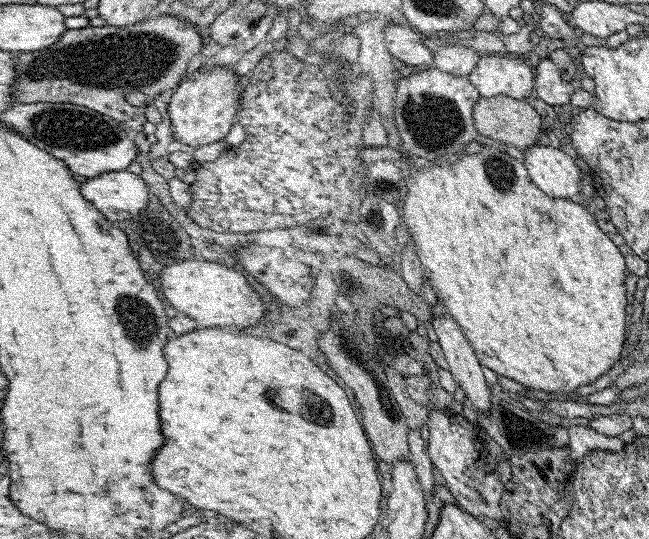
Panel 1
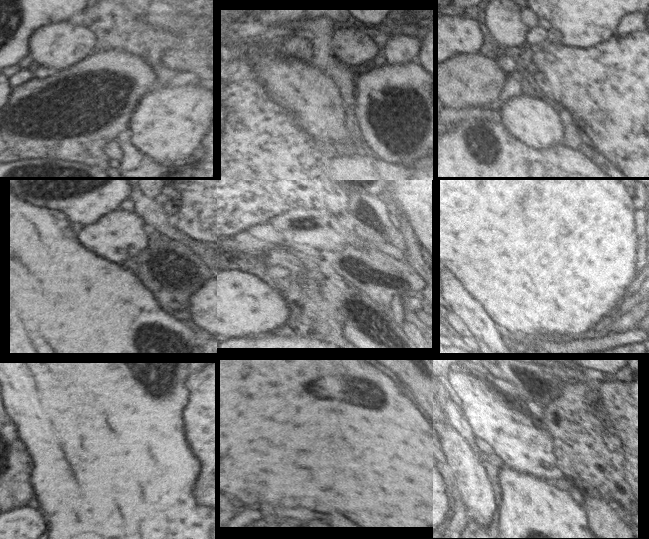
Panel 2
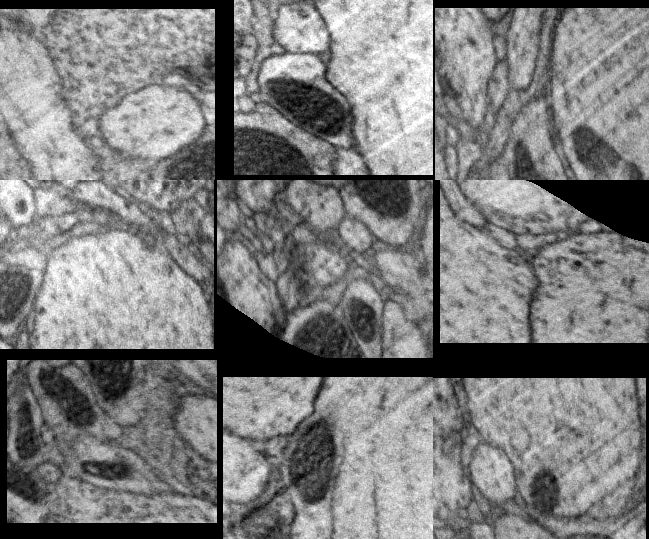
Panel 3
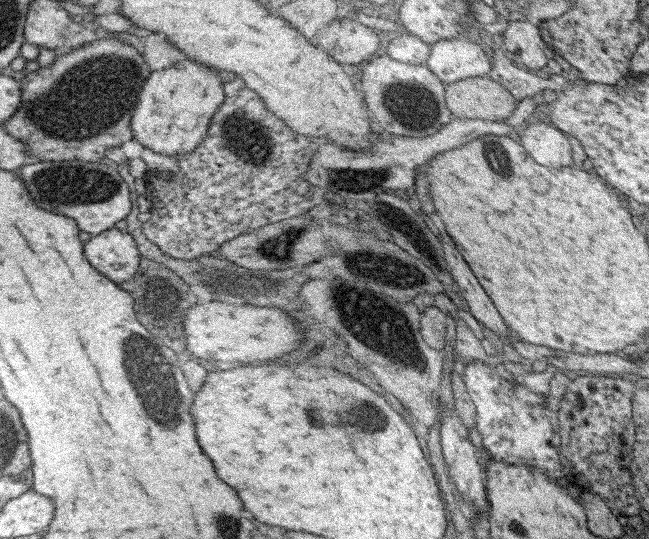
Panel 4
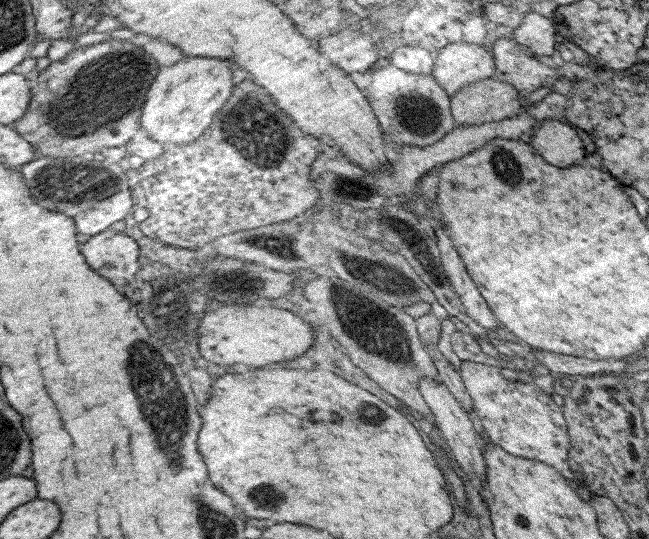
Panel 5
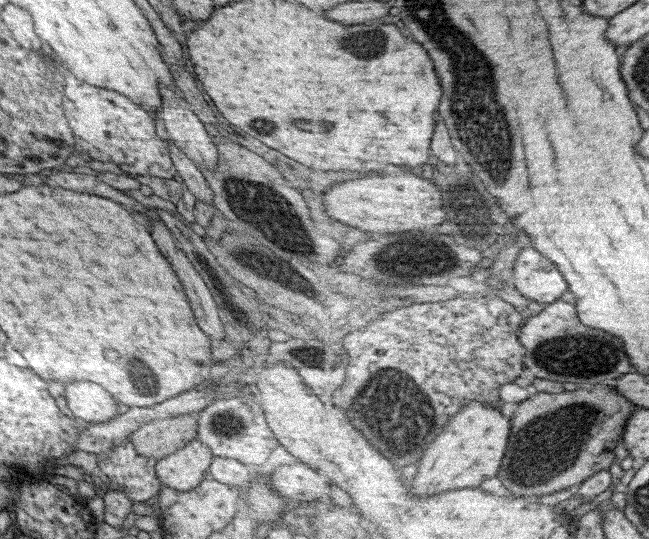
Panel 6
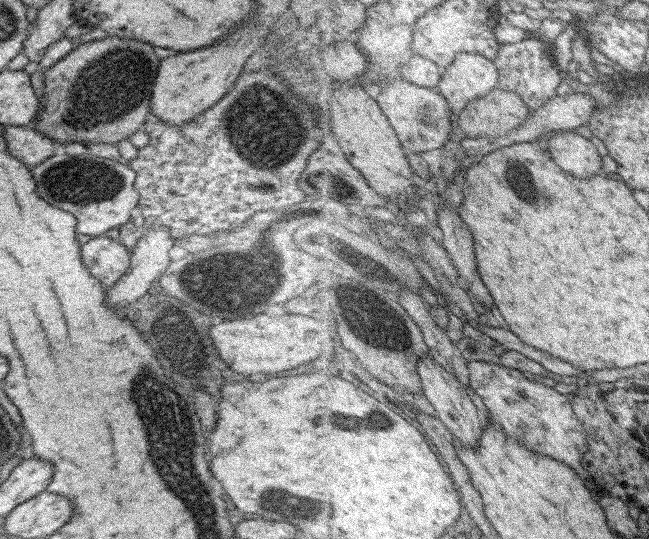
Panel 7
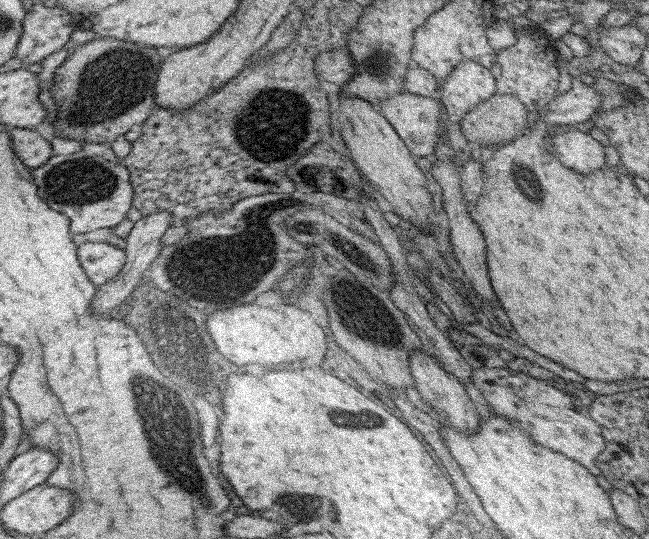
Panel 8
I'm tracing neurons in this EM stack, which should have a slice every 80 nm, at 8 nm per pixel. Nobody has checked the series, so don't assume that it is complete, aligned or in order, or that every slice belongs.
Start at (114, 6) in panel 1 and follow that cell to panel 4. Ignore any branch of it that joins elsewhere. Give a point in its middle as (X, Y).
(47, 24)

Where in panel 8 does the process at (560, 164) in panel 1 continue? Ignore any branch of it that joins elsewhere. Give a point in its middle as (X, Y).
(579, 151)

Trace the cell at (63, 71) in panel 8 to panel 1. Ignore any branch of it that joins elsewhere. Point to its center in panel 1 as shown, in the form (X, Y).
(93, 68)

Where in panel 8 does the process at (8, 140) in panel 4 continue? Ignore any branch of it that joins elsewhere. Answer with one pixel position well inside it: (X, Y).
(27, 146)

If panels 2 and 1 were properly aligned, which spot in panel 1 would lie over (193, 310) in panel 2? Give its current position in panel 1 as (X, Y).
(170, 289)

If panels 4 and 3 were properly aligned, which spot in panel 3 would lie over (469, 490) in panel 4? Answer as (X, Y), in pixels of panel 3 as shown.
(524, 17)

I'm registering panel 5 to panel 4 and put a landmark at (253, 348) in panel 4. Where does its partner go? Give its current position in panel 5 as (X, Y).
(259, 347)

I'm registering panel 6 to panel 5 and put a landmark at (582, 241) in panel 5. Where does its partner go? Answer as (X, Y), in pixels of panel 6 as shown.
(70, 313)

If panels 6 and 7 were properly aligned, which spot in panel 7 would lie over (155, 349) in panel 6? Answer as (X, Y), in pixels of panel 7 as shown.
(502, 204)

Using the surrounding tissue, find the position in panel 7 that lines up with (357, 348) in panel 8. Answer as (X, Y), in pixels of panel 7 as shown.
(369, 351)

